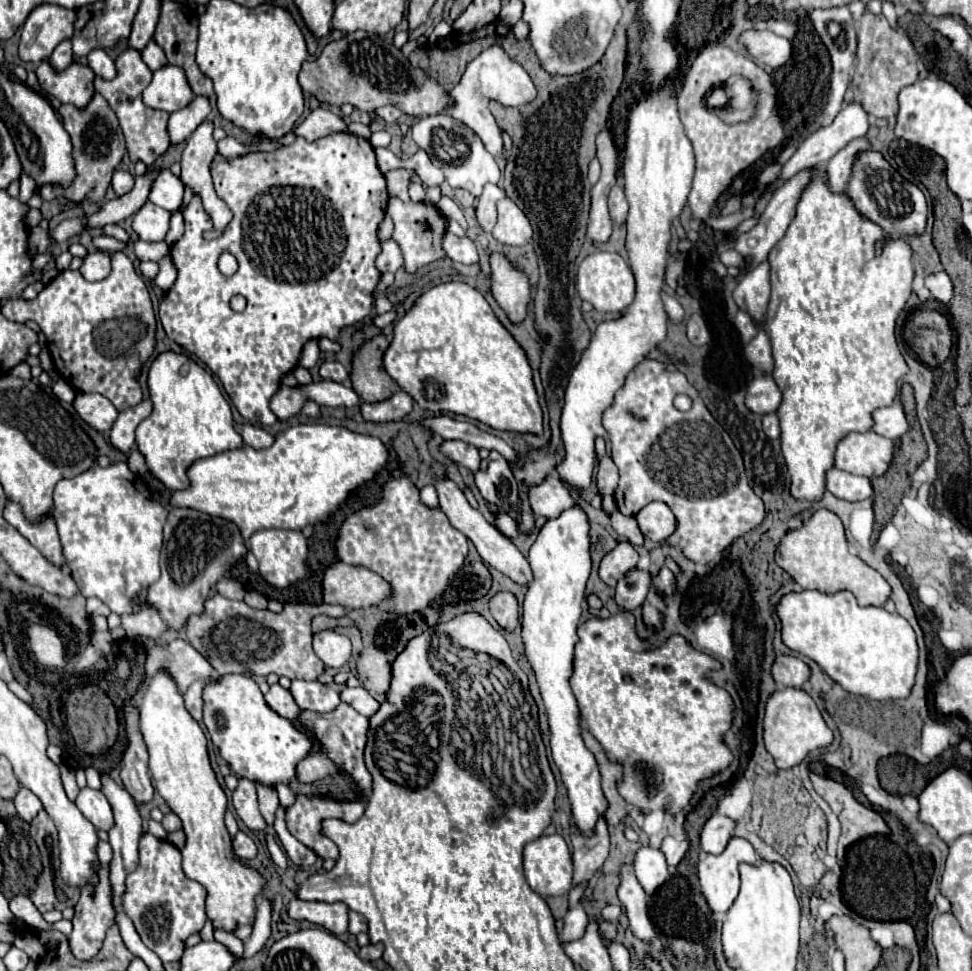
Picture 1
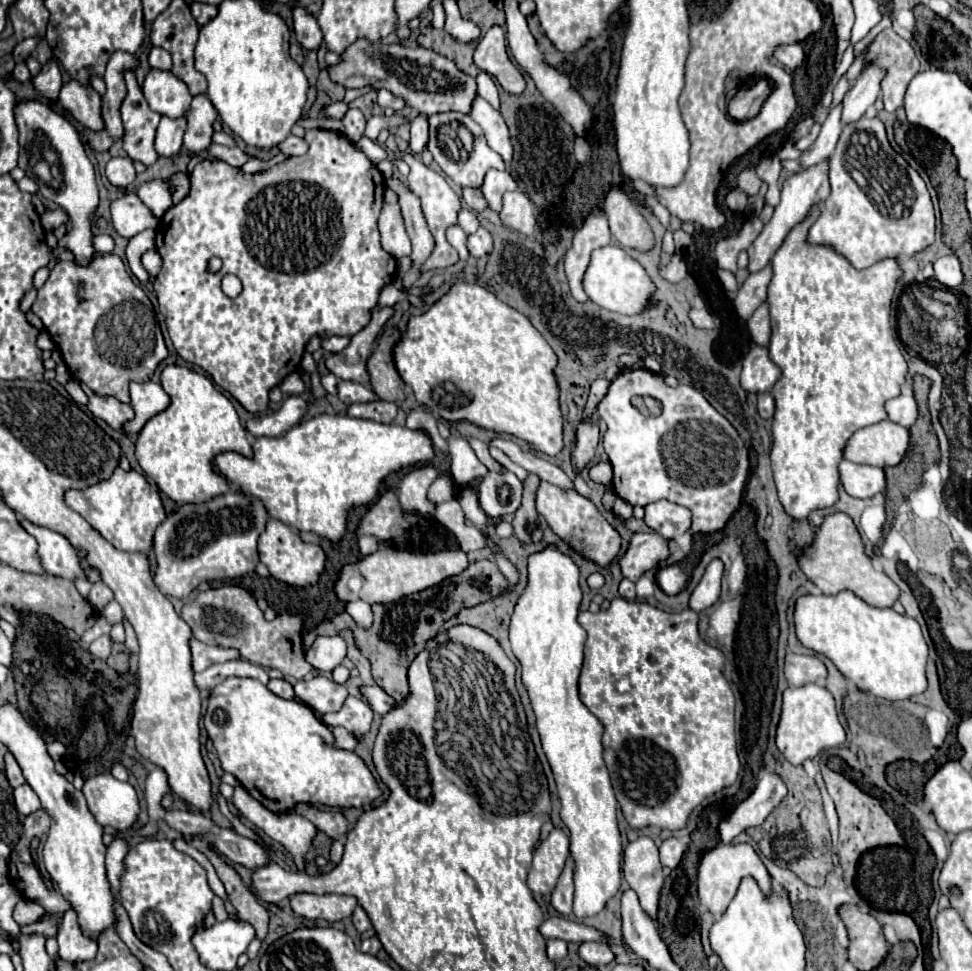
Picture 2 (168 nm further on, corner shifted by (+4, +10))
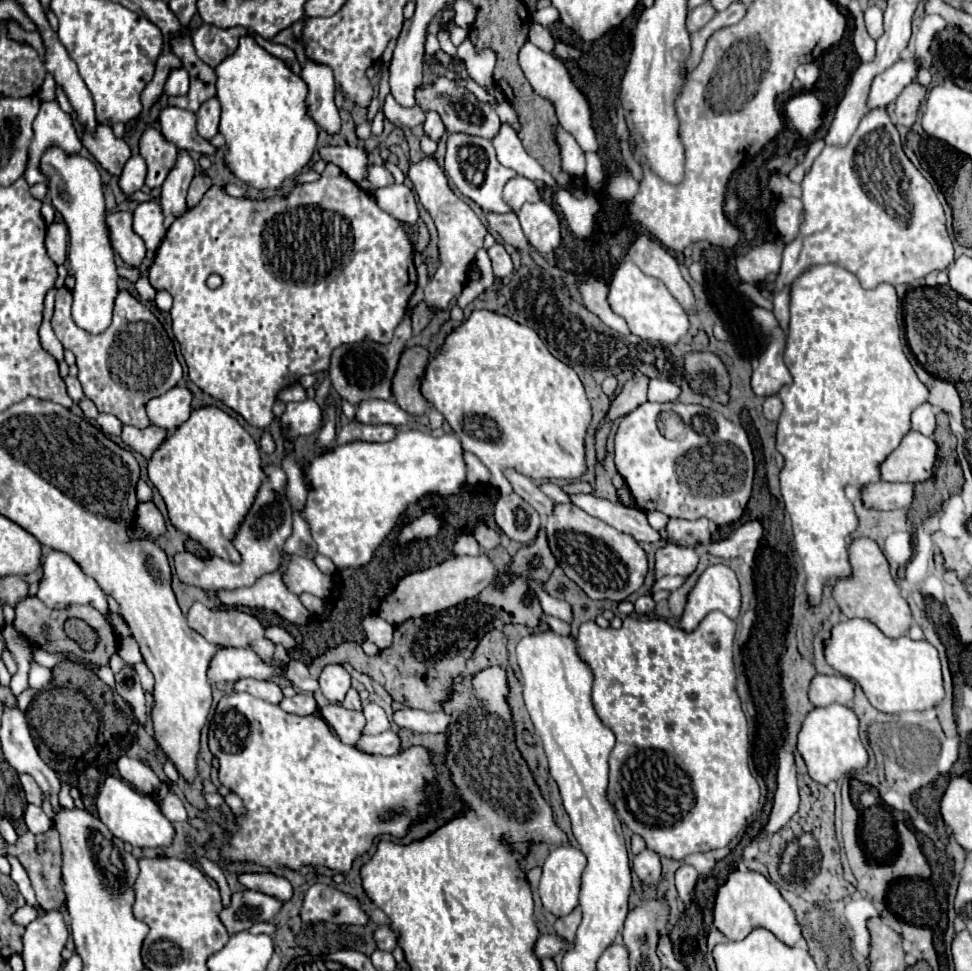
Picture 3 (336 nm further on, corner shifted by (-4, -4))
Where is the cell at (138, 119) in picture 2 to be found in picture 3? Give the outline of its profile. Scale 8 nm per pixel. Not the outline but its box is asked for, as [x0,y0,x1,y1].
[140,128,176,188]

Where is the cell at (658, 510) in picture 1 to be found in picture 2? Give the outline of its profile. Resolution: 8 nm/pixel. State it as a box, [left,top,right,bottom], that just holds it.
[646,500,692,540]

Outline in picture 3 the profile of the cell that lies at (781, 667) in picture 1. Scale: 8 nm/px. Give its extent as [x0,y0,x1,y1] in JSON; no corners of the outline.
[808,674,854,706]

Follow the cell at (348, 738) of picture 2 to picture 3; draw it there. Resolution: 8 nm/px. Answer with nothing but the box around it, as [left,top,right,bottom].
[356,730,400,756]

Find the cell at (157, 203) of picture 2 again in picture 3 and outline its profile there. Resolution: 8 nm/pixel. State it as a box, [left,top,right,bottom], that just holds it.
[134,202,164,250]

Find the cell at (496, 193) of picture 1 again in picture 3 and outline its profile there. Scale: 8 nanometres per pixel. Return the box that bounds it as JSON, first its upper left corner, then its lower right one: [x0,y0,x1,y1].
[504,176,540,214]

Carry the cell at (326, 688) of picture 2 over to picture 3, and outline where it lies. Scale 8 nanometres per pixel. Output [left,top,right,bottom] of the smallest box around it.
[318,704,364,744]

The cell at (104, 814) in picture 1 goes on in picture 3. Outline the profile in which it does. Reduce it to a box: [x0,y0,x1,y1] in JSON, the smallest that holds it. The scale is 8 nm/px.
[96,776,174,848]

